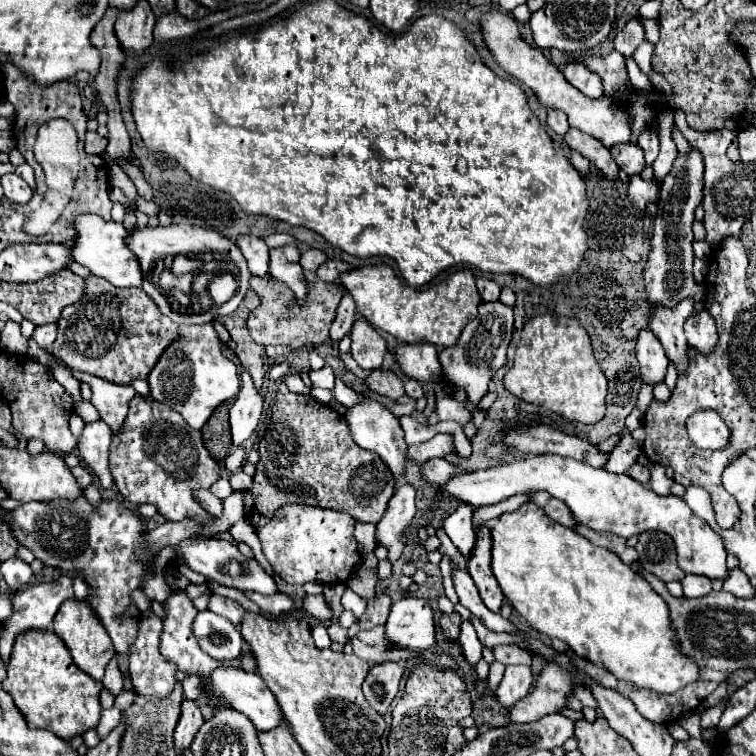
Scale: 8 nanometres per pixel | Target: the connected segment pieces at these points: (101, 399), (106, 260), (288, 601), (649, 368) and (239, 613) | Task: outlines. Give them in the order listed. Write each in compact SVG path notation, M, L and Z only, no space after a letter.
M73 369L72 375L90 385L92 405L98 409L100 419L104 423L108 423L110 429L116 433L126 419L130 399L136 395L134 387L132 385L116 385L116 383L106 381L106 379L100 379L100 377L94 377L94 375L88 375L88 373L74 371Z
M80 215L78 223L78 235L74 239L74 261L88 267L94 275L108 279L114 287L142 287L142 269L138 257L128 247L130 229L126 229L122 223L116 221L104 221L98 219L98 215Z
M246 593L246 597L252 599L270 617L280 617L282 613L292 613L292 611L298 611L300 609L296 605L296 601L290 595L286 595L286 593L276 593L272 597L258 595L258 593Z
M640 329L638 341L636 341L636 357L640 363L642 379L646 383L654 385L664 379L668 357L662 349L662 343L656 339L656 335L650 329Z
M212 595L210 597L210 603L208 603L208 609L226 617L230 623L234 623L236 627L240 627L244 615L246 615L246 609L238 603L238 601L232 601L228 597L222 597L222 595Z

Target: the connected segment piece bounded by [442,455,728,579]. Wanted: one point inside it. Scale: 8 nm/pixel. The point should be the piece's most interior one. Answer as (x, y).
(605, 502)

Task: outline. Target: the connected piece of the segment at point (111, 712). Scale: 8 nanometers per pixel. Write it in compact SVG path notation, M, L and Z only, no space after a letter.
M110 707L110 709L102 709L102 717L100 717L100 723L98 723L98 735L100 739L104 739L108 735L108 731L112 731L118 723L120 723L120 717L122 713L116 709L116 707Z

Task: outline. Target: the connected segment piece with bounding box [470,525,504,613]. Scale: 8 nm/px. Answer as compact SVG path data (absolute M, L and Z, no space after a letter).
M480 525L476 529L476 545L470 553L470 575L480 591L484 605L490 611L498 613L502 607L504 595L502 595L498 581L490 567L490 559L492 559L490 551L492 551L492 531L486 525Z

